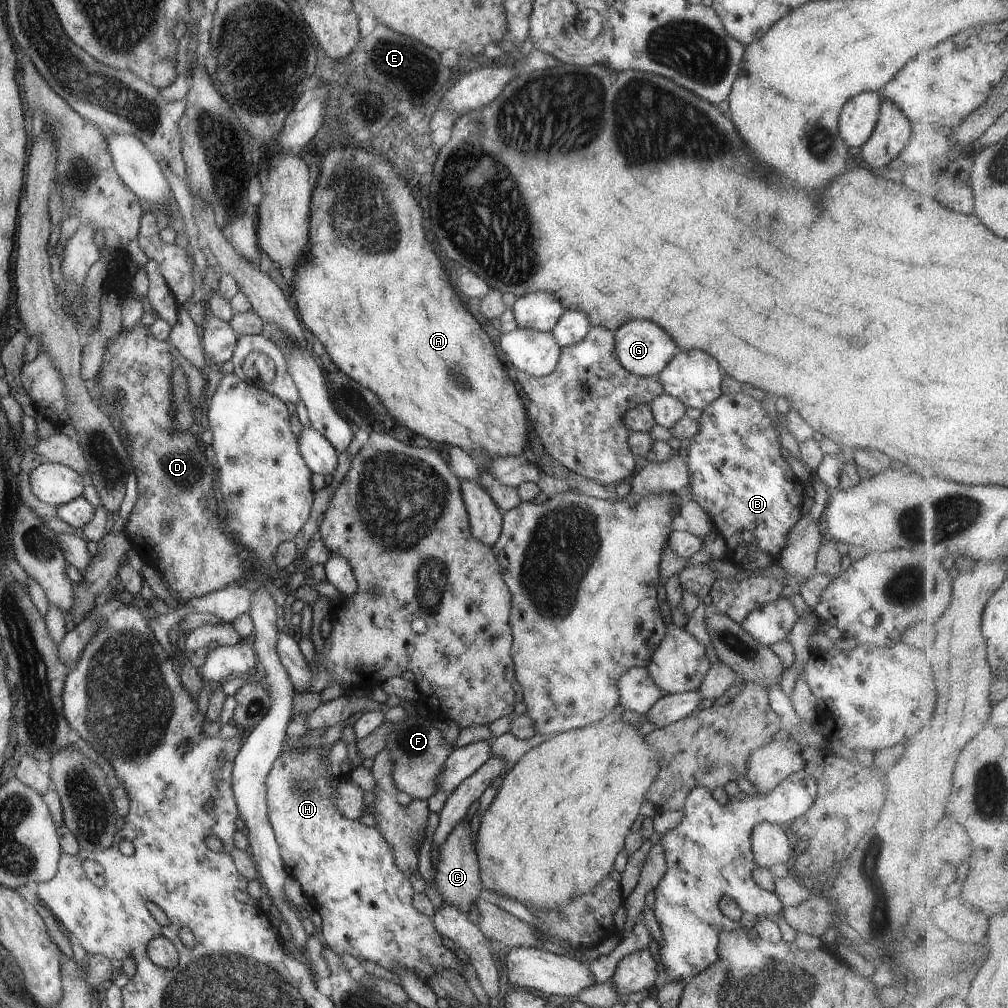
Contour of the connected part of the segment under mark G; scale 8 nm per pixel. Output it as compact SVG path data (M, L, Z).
M629 320L620 324L613 332L614 353L620 365L631 374L648 377L658 374L660 370L677 354L677 346L673 340L653 322L649 320Z

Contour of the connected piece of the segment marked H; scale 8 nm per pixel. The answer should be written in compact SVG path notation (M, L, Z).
M309 713L293 715L286 726L284 738L293 746L283 751L273 761L266 776L266 809L272 826L280 857L285 870L295 876L303 888L307 900L317 900L319 908L315 917L321 930L319 935L323 945L335 954L350 954L359 960L369 960L390 971L413 973L425 982L433 973L449 969L459 973L464 964L441 943L441 935L435 930L433 921L428 916L417 912L412 905L413 889L409 879L393 861L393 849L379 831L372 826L359 823L341 816L335 806L335 780L330 779L327 769L328 749L317 746L295 747L302 736L309 730L305 718Z

